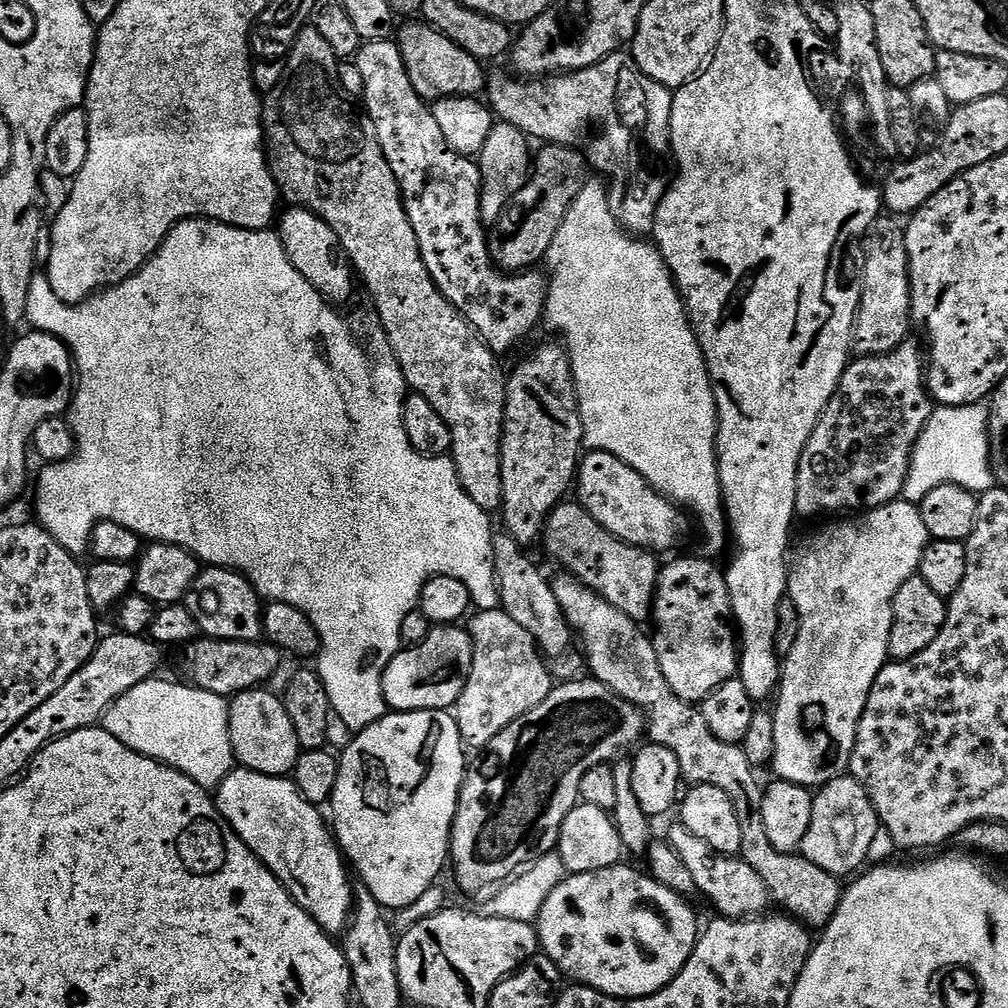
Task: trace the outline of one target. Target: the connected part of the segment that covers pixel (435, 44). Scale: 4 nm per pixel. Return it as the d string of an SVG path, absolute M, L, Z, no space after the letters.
M412 20L397 29L396 41L406 62L411 85L426 102L435 102L450 96L478 96L485 91L488 78L487 75L484 76L483 63L456 43L450 42L436 28Z

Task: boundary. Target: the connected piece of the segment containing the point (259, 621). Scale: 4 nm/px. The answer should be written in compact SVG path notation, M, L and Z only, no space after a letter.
M205 567L188 591L186 603L205 637L242 642L263 637L265 605L252 581L242 572L234 572L230 568Z

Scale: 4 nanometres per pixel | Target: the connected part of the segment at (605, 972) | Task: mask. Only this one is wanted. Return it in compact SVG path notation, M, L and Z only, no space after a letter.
M619 862L612 868L569 875L557 886L554 894L550 894L550 898L546 898L540 911L538 931L543 955L549 956L569 981L586 988L593 988L607 996L619 996L621 1000L636 1000L639 996L652 996L658 990L665 988L682 970L682 966L686 966L698 939L698 927L696 928L696 912L688 905L689 901L685 897L679 896L677 892L666 886L662 886L647 871L641 870L639 872L636 868L627 868L625 864Z

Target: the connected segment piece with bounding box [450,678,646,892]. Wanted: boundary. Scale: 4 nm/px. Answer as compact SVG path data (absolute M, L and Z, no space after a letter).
M580 679L557 683L546 702L534 706L530 714L522 714L518 722L510 722L498 738L482 749L477 755L480 757L467 765L450 845L450 868L456 871L456 884L462 891L480 892L491 884L499 885L539 856L549 855L557 847L566 816L580 800L582 774L586 774L590 766L615 761L623 748L641 743L646 732L643 712L614 694L614 690L602 686L602 682Z

